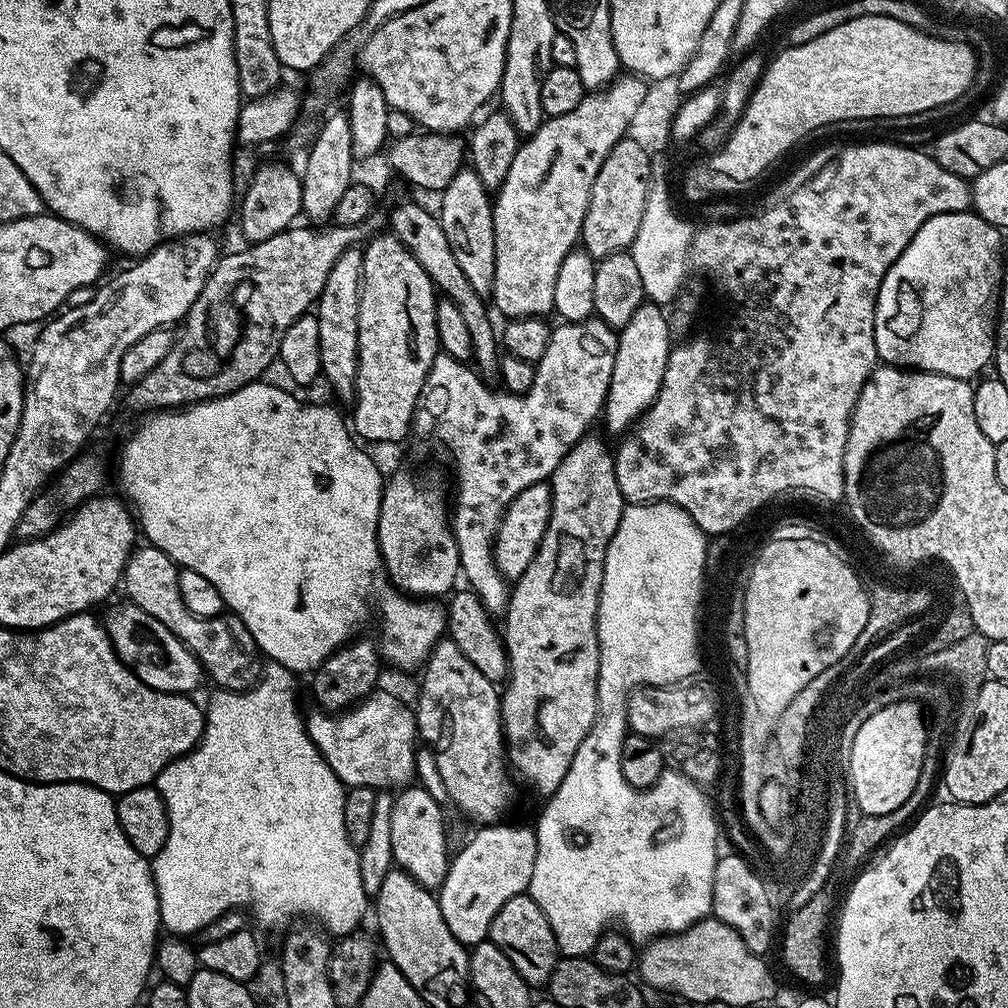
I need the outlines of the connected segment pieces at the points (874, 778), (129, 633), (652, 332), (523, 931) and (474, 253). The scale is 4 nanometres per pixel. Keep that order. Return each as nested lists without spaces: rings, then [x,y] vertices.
[[[898,701],[870,714],[861,722],[850,750],[847,783],[850,785],[850,796],[858,802],[863,815],[890,814],[920,787],[927,734],[925,713],[914,701]]]
[[[123,602],[117,608],[112,608],[108,612],[108,617],[103,617],[102,623],[108,631],[110,642],[114,646],[114,650],[118,654],[118,658],[126,667],[132,669],[132,673],[142,682],[146,682],[146,686],[150,686],[159,692],[175,692],[177,694],[195,693],[195,688],[200,683],[205,683],[206,673],[204,667],[198,662],[198,658],[186,647],[174,634],[170,634],[170,630],[166,630],[166,626],[162,626],[162,622],[158,622],[158,618],[150,618],[150,614],[146,614],[146,610],[142,610],[139,606],[131,602]]]
[[[645,302],[634,310],[634,318],[619,329],[614,354],[614,374],[610,374],[608,397],[604,400],[602,424],[612,432],[623,434],[640,419],[643,412],[654,402],[662,386],[662,374],[666,374],[668,355],[672,353],[673,325],[670,316],[659,304]]]
[[[525,894],[510,898],[510,902],[506,902],[506,906],[498,910],[498,914],[494,914],[494,922],[488,934],[492,943],[500,947],[502,954],[510,958],[510,966],[514,966],[518,974],[522,974],[528,985],[547,985],[558,959],[558,949],[554,930],[546,914],[542,914],[542,910],[534,903],[531,896]]]
[[[465,166],[450,178],[450,186],[439,193],[440,208],[438,215],[442,230],[446,233],[446,242],[450,242],[450,250],[454,254],[464,277],[485,298],[491,297],[494,286],[494,266],[496,251],[494,250],[494,218],[492,217],[493,197],[490,190],[482,186],[482,178],[471,166]]]

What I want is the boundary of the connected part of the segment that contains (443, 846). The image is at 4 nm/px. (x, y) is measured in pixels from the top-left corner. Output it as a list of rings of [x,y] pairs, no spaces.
[[[405,787],[393,799],[390,814],[392,858],[397,869],[410,873],[424,888],[436,890],[446,878],[450,863],[448,836],[444,833],[444,812],[426,789],[416,787]]]

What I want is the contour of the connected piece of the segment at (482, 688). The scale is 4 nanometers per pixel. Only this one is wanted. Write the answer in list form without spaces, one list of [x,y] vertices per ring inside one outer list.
[[[441,638],[432,648],[427,660],[422,665],[424,677],[420,680],[420,697],[414,703],[416,714],[416,730],[421,741],[424,740],[432,747],[436,755],[436,772],[448,791],[448,796],[480,826],[495,824],[505,819],[504,811],[512,804],[512,795],[516,788],[512,785],[509,765],[506,763],[506,745],[504,743],[504,727],[500,721],[500,697],[497,685],[487,680],[458,650],[451,638]]]

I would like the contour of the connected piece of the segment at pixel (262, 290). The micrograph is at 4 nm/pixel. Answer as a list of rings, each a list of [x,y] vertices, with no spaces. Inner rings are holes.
[[[375,209],[353,228],[324,226],[312,233],[311,227],[293,226],[274,234],[274,238],[266,238],[266,242],[248,244],[241,252],[221,255],[216,261],[208,280],[202,286],[202,294],[190,306],[188,315],[182,321],[184,329],[173,339],[172,349],[142,378],[137,384],[127,389],[128,404],[137,408],[140,414],[151,414],[157,410],[179,410],[189,404],[197,404],[203,400],[217,400],[219,396],[230,394],[247,384],[257,383],[260,376],[271,364],[277,363],[282,334],[298,322],[298,318],[309,315],[310,309],[320,299],[326,286],[326,278],[334,266],[334,262],[348,248],[363,245],[374,236],[383,233],[390,224],[387,209]]]

